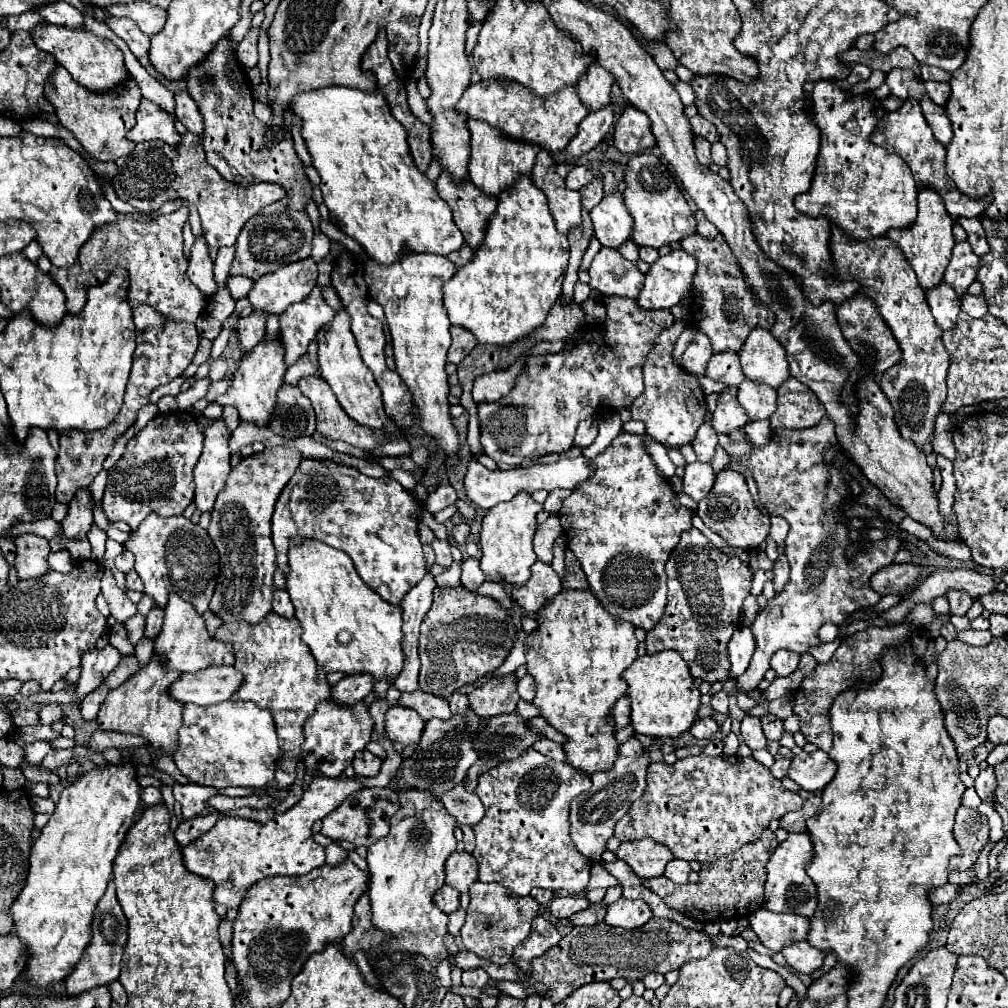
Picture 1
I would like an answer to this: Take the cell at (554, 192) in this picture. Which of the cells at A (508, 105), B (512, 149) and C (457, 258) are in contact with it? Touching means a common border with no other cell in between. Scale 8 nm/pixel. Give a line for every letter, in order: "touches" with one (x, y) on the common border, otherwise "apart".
A: touches (546, 150)
B: touches (534, 162)
C: apart

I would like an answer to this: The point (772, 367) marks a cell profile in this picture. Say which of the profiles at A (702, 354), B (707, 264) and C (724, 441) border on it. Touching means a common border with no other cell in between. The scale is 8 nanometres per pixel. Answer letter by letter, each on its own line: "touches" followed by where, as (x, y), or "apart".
A: apart
B: touches (749, 333)
C: apart

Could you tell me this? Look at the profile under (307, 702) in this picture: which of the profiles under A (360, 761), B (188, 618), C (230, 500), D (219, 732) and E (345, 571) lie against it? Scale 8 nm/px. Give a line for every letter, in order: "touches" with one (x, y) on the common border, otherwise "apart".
A: apart
B: touches (227, 642)
C: touches (246, 620)
D: touches (274, 723)
E: touches (308, 647)

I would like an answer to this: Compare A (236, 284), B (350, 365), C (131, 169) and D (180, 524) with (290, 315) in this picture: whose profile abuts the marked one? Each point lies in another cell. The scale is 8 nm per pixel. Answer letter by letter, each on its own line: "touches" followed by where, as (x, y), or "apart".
A: apart
B: touches (321, 328)
C: apart
D: apart

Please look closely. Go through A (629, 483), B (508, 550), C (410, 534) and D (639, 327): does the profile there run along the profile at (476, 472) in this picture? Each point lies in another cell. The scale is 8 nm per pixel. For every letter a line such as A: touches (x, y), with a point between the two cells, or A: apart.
A: touches (587, 477)
B: touches (509, 500)
C: apart
D: touches (527, 465)

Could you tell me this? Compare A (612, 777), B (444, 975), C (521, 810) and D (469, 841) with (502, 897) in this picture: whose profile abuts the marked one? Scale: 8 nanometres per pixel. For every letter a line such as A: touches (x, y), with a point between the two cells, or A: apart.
A: apart
B: apart
C: touches (503, 886)
D: apart

